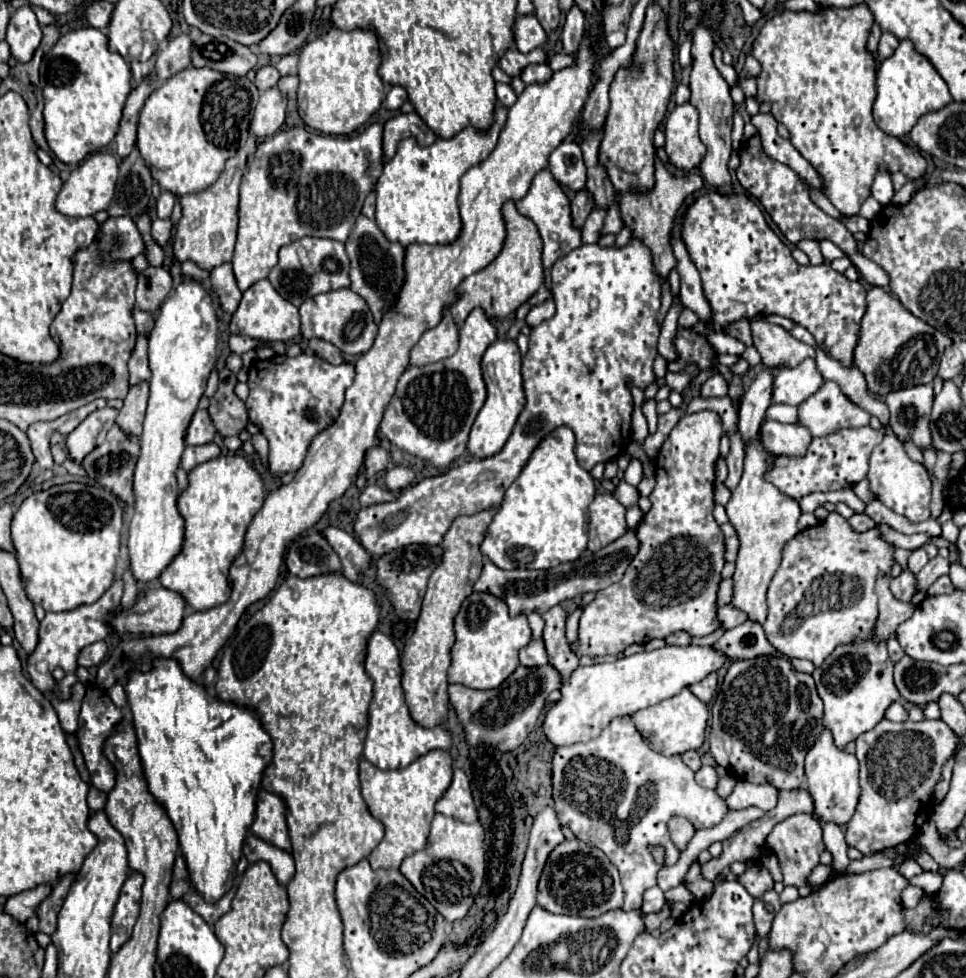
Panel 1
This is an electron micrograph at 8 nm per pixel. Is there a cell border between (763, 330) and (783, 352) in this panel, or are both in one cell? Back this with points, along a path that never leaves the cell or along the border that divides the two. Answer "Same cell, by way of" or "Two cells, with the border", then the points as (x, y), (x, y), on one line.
Same cell, by way of (773, 341)

